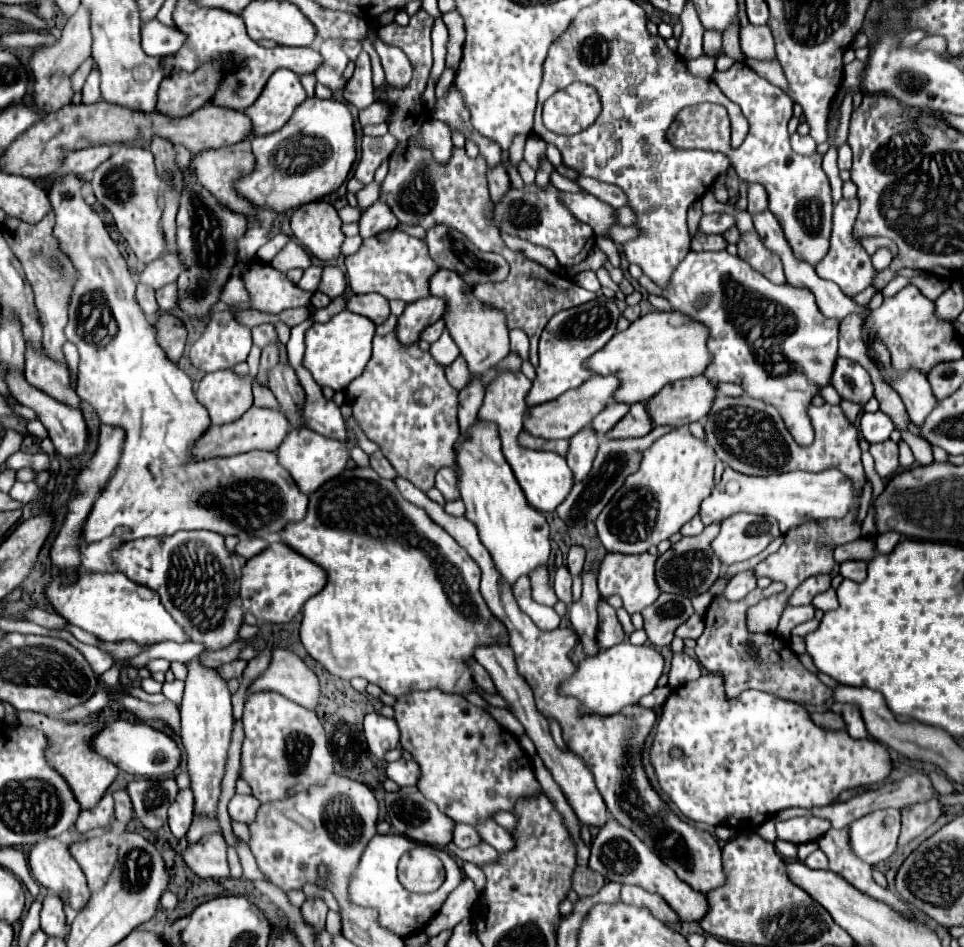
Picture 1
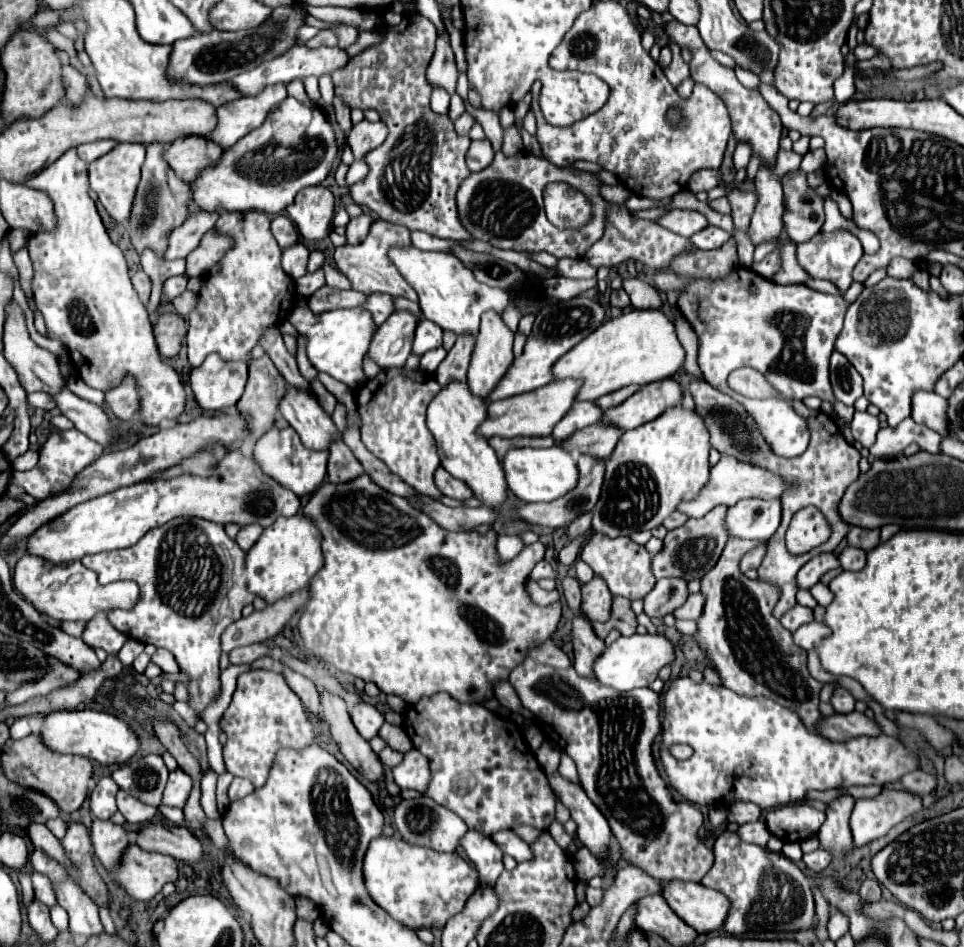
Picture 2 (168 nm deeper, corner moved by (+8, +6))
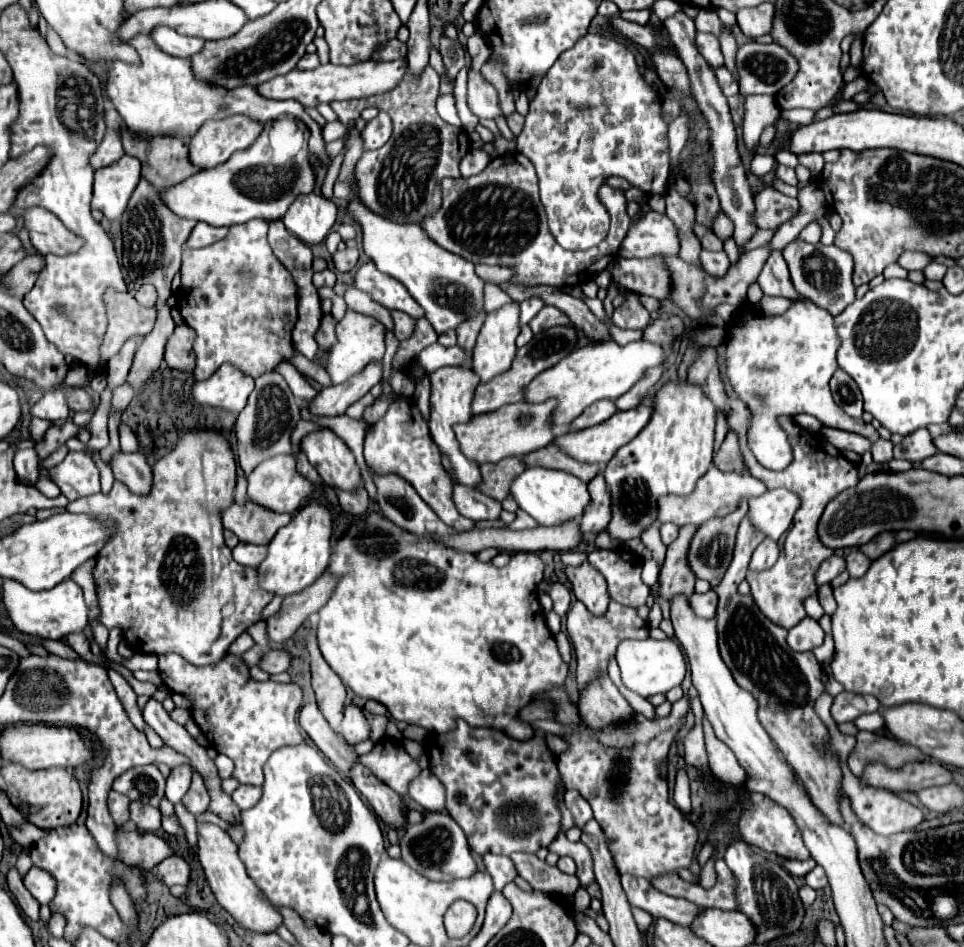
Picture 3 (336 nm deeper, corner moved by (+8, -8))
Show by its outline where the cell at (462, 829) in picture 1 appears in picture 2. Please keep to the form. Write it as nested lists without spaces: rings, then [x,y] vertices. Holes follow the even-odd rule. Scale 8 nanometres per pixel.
[[[468,830],[462,836],[460,848],[466,852],[468,860],[478,870],[480,886],[494,886],[496,878],[504,870],[500,848],[490,838],[486,838],[484,834],[480,834],[476,830]]]

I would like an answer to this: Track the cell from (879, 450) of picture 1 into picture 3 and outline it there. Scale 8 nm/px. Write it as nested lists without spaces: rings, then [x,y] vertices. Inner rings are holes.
[[[918,428],[916,432],[908,434],[904,438],[904,442],[896,444],[894,448],[894,458],[900,458],[900,460],[910,460],[910,462],[920,462],[932,454],[936,454],[938,450],[934,448],[934,442],[932,442],[932,436],[926,428]]]

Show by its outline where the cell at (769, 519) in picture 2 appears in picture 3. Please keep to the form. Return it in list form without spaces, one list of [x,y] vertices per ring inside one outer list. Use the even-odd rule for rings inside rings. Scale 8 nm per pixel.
[[[768,490],[762,496],[750,500],[750,520],[768,538],[778,540],[788,530],[798,504],[798,496],[794,496],[790,490]]]

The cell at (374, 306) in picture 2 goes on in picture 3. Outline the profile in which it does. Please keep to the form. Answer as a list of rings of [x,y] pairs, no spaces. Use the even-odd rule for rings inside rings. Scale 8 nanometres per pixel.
[[[398,310],[392,312],[392,318],[394,318],[394,336],[398,336],[398,340],[408,340],[414,332],[416,320],[404,312],[398,312]]]

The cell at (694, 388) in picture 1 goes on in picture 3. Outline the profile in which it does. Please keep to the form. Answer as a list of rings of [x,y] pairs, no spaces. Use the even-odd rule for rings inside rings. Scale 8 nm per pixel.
[[[636,406],[636,408],[626,410],[626,412],[616,412],[612,418],[608,418],[602,424],[596,424],[594,428],[584,428],[584,430],[578,430],[578,432],[568,430],[562,436],[554,436],[554,444],[558,444],[562,448],[562,452],[566,452],[568,456],[574,456],[574,460],[578,460],[578,462],[604,466],[612,460],[614,452],[620,446],[628,444],[648,424],[650,416],[652,416],[650,406]]]

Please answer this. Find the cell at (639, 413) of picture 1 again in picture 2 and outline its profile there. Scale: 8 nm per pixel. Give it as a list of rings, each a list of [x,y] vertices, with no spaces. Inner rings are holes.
[[[602,416],[596,424],[578,430],[570,440],[562,444],[562,448],[576,454],[592,454],[598,458],[608,458],[614,446],[618,444],[618,438],[622,438],[622,434],[624,434],[622,428],[606,424]]]

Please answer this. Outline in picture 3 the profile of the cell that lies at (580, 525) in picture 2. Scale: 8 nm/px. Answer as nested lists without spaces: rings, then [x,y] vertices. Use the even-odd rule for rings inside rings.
[[[602,472],[588,482],[588,490],[592,496],[592,504],[590,508],[586,508],[580,526],[584,534],[600,534],[610,522],[610,490],[606,488]]]

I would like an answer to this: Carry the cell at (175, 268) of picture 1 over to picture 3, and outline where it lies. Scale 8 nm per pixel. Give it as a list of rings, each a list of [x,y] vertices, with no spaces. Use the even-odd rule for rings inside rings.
[[[198,222],[186,242],[186,248],[204,248],[218,240],[222,240],[228,234],[228,226],[210,226],[206,222]]]

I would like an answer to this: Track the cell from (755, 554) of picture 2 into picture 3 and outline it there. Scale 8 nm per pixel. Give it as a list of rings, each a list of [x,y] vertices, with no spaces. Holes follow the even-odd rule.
[[[764,538],[764,542],[760,542],[758,548],[754,550],[750,570],[766,570],[766,568],[770,568],[778,560],[778,554],[780,554],[778,542]]]

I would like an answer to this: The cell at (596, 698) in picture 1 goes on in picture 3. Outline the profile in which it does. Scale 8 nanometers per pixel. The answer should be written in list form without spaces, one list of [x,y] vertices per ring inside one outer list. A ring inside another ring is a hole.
[[[674,638],[624,640],[618,646],[616,662],[622,672],[622,682],[644,698],[648,698],[652,694],[666,694],[670,688],[680,686],[684,680],[684,674],[686,674],[686,662],[684,662],[682,650]]]

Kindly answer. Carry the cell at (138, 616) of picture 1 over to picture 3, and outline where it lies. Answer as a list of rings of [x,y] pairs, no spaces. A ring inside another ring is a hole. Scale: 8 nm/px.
[[[4,580],[2,606],[6,608],[10,620],[14,620],[14,628],[50,640],[60,640],[62,636],[72,632],[82,632],[88,626],[88,606],[84,602],[82,588],[72,580],[64,580],[62,584],[56,584],[54,588],[40,590],[40,592],[28,590],[16,580]]]

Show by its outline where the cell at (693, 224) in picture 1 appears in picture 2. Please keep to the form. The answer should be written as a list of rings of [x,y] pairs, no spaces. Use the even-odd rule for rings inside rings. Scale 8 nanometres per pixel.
[[[728,240],[724,246],[710,252],[698,248],[680,252],[670,264],[672,270],[692,278],[722,278],[726,272],[734,270],[734,266],[738,266],[734,240]]]

